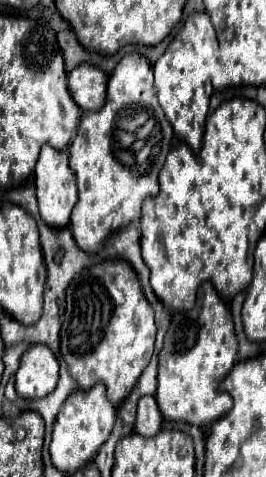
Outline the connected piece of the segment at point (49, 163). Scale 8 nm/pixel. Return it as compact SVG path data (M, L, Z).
M49 145L41 147L39 161L35 165L35 187L37 187L37 201L41 219L51 227L63 227L69 223L69 215L73 205L77 203L77 177L69 167L69 153L57 151Z

